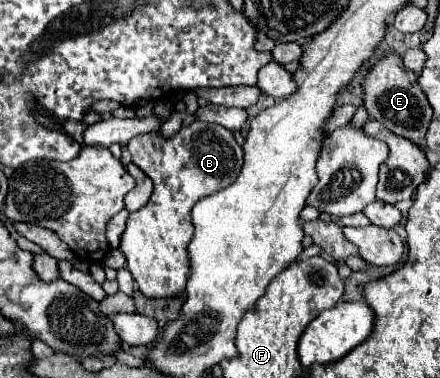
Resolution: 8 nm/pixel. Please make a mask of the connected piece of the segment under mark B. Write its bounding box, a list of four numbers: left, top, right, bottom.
[120,120,242,298]

